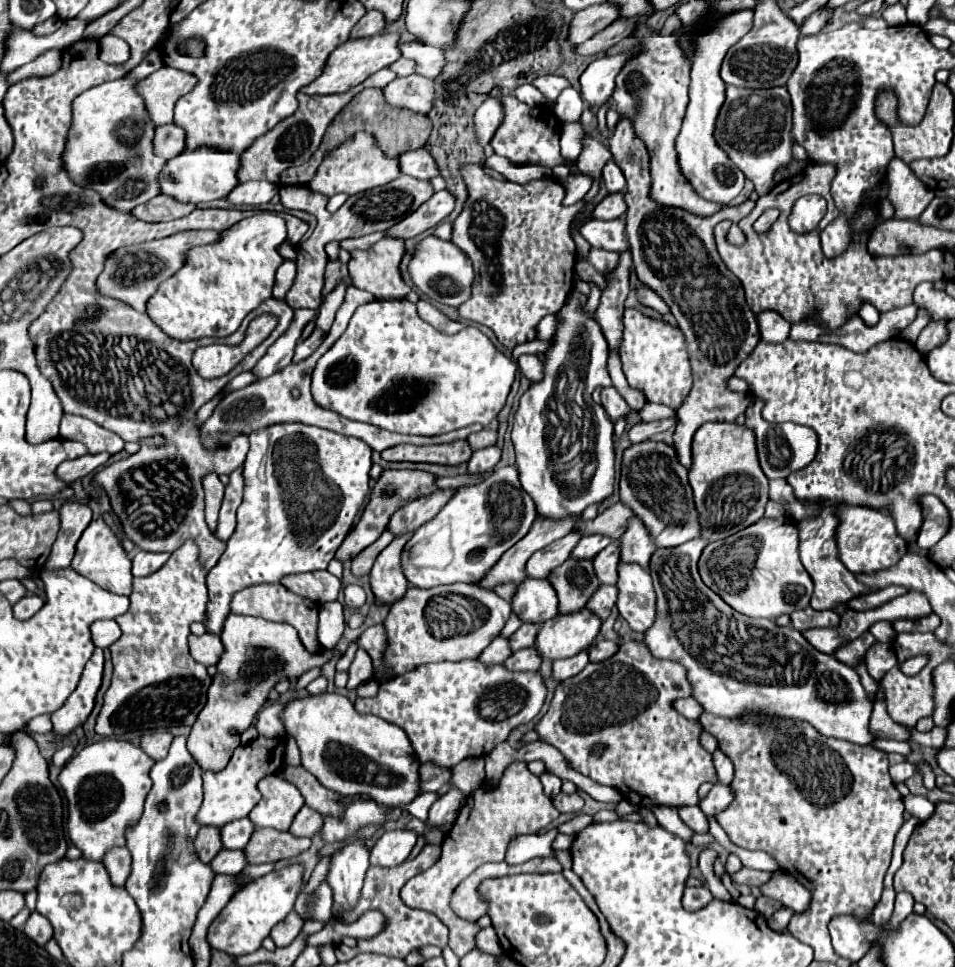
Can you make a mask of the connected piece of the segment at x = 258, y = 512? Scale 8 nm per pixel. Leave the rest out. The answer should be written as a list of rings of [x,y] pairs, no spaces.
[[[279,423],[249,435],[249,453],[243,463],[245,493],[237,509],[237,527],[227,541],[227,549],[215,567],[207,571],[207,633],[221,635],[229,615],[231,595],[257,583],[275,583],[289,573],[327,569],[337,547],[347,537],[359,507],[369,491],[371,447],[355,437],[345,437],[321,427],[303,423]]]

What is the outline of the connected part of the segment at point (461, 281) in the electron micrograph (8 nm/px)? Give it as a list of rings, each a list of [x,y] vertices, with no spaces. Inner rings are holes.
[[[429,235],[429,237],[421,239],[419,245],[415,247],[415,253],[409,261],[407,271],[409,271],[409,277],[411,277],[413,285],[423,295],[427,295],[431,301],[457,307],[463,301],[467,301],[467,297],[471,295],[473,267],[471,267],[469,257],[453,241],[443,241],[435,235]]]

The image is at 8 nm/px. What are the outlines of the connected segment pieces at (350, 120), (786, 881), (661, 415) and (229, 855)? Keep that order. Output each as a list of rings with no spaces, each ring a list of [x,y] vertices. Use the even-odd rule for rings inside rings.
[[[365,89],[363,93],[355,95],[353,101],[339,113],[339,117],[335,117],[335,121],[327,127],[325,135],[323,135],[323,141],[317,149],[317,153],[305,163],[305,165],[299,165],[299,167],[291,167],[283,173],[283,177],[279,177],[279,185],[281,187],[297,187],[297,185],[305,185],[307,181],[311,181],[311,177],[315,175],[315,169],[319,167],[319,163],[323,161],[325,153],[335,149],[337,145],[345,143],[347,139],[351,139],[357,131],[367,131],[375,137],[375,143],[379,145],[379,149],[383,153],[387,153],[389,157],[399,157],[401,153],[405,151],[411,151],[411,149],[417,149],[417,147],[423,147],[429,133],[431,133],[431,121],[425,117],[425,115],[415,115],[407,109],[393,109],[385,103],[383,99],[383,93],[381,89]]]
[[[775,871],[775,881],[759,887],[763,895],[769,893],[771,899],[779,899],[785,907],[795,911],[805,911],[809,905],[809,891],[799,885],[787,871]]]
[[[651,401],[645,403],[645,407],[639,411],[643,421],[655,421],[655,419],[667,419],[675,415],[675,409],[667,409],[665,405],[655,405]]]
[[[221,849],[219,855],[215,855],[211,859],[211,869],[213,873],[225,873],[225,875],[235,875],[239,871],[243,871],[243,867],[247,865],[245,863],[245,857],[243,857],[243,851],[229,851],[229,849]]]

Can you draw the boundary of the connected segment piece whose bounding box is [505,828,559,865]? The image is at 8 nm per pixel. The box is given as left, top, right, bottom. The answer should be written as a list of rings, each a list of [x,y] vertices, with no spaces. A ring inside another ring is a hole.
[[[549,829],[545,833],[535,833],[535,835],[523,835],[523,837],[513,837],[511,845],[507,847],[507,863],[525,863],[533,857],[551,857],[553,849],[551,843],[557,837],[559,831]]]

